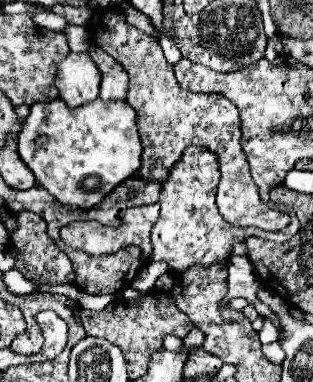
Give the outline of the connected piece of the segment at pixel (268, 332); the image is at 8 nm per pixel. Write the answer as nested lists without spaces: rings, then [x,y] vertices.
[[[260,316],[260,318],[262,318],[262,322],[264,322],[262,330],[258,332],[258,336],[260,336],[260,342],[262,342],[262,344],[274,342],[274,340],[276,340],[276,326],[272,324],[272,320],[270,320],[268,316]]]

